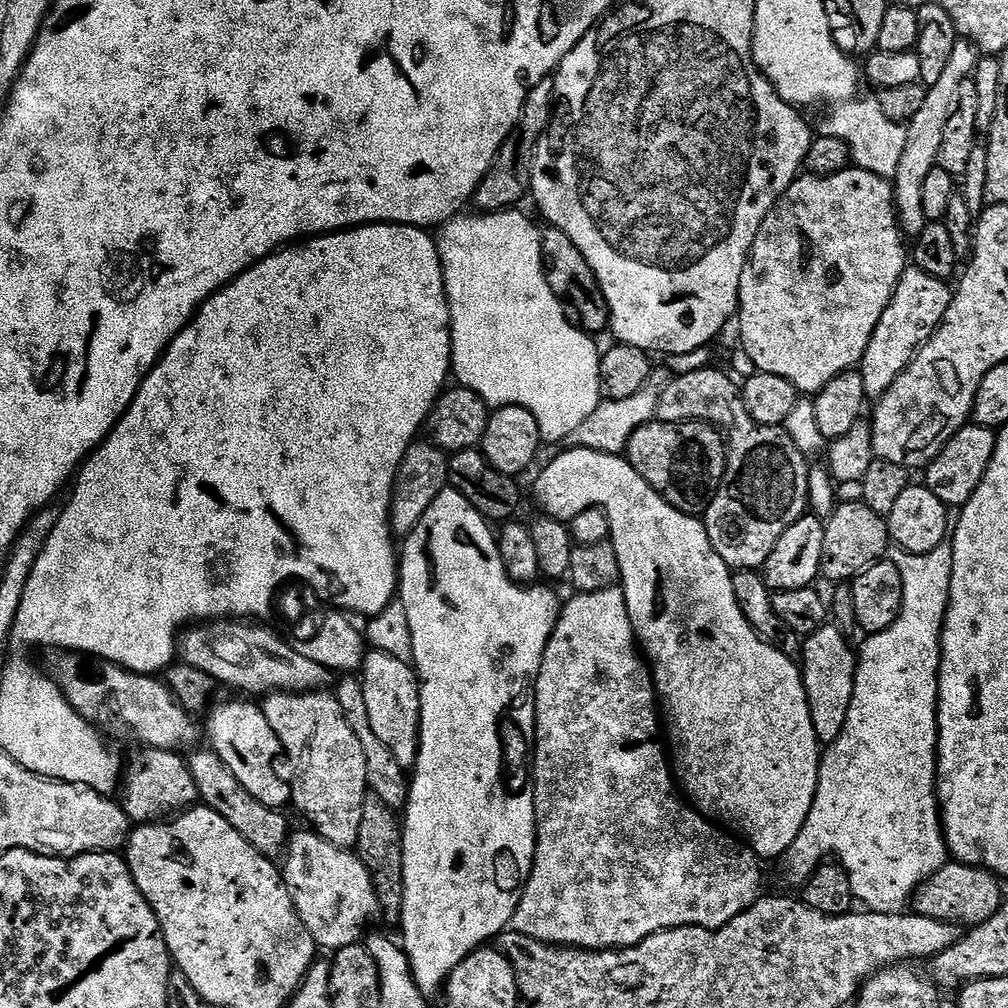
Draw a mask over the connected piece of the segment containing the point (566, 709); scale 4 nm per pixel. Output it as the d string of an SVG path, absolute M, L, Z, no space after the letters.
M617 586L597 592L582 592L573 597L569 604L567 601L560 609L560 616L556 619L556 625L548 639L540 673L536 679L536 761L533 762L530 773L536 807L536 853L530 878L520 893L520 901L510 925L511 931L526 934L543 944L587 948L589 952L598 952L613 948L633 948L648 936L653 936L655 932L664 932L667 928L726 926L731 920L738 918L738 914L745 912L761 895L761 861L747 844L717 826L708 817L701 816L678 791L678 784L670 767L670 756L662 739L656 685L649 665L638 651L636 632L626 610L624 589Z

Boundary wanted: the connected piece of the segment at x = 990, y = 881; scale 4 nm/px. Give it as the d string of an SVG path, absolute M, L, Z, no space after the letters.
M949 862L938 870L926 882L916 889L910 901L910 908L915 915L926 918L938 918L938 922L950 922L961 926L985 924L1000 905L1005 903L1006 896L1000 889L1001 881L986 868L974 864Z

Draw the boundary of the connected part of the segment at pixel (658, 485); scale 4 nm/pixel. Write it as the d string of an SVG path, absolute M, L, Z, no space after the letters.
M695 418L685 419L683 422L669 422L668 420L655 419L651 424L634 430L626 449L626 458L650 482L650 486L670 506L682 510L688 516L703 517L710 506L714 494L724 481L724 468L728 464L728 453L726 451L726 440L721 429Z

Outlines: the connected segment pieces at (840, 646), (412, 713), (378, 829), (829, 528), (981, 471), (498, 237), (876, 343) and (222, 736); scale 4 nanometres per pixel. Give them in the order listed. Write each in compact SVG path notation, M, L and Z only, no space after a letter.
M826 622L814 634L807 636L802 644L802 675L810 718L816 739L824 746L833 744L838 734L842 734L842 726L846 726L846 714L850 714L850 702L854 698L858 656L848 645L848 640L849 637L835 623Z
M369 651L364 658L362 683L366 710L370 714L370 730L378 734L378 738L398 758L398 762L406 770L415 769L416 751L420 748L420 679L416 677L416 669L407 660L399 660L385 652Z
M369 795L362 806L362 826L358 826L358 842L355 853L366 866L378 894L383 919L399 921L404 905L404 871L402 870L402 846L404 830L397 809L386 806L374 795Z
M859 499L849 504L837 503L831 516L824 520L826 543L822 546L821 577L826 581L851 582L865 572L872 564L885 559L890 552L888 522L885 517L874 514L870 506L866 506Z
M969 422L944 444L944 449L936 455L923 469L922 484L927 487L935 497L940 498L949 509L959 510L978 490L982 478L986 478L986 470L990 466L990 458L994 458L997 433L991 428L975 422Z
M520 210L485 212L483 214L475 214L476 216L468 215L461 214L455 216L455 218L448 221L447 224L439 229L440 236L438 235L440 265L442 266L444 285L446 286L446 294L448 295L448 309L450 310L450 318L452 319L451 375L459 387L474 390L474 394L481 396L487 402L489 409L495 410L497 408L505 408L506 406L522 406L526 410L530 410L530 414L534 414L534 422L538 422L538 426L540 427L541 441L545 445L560 443L560 445L563 445L574 434L574 430L578 430L578 426L582 426L582 422L586 422L586 418L590 418L590 414L594 414L594 410L598 410L598 406L602 403L600 394L601 349L596 349L596 344L592 341L595 339L589 333L573 323L560 297L556 296L552 287L548 285L548 279L544 273L544 252L540 249L541 229L539 227L536 229L520 213Z
M915 266L905 267L901 271L898 286L882 318L878 318L870 346L866 346L866 354L858 365L862 374L862 386L866 386L869 401L875 402L886 395L896 379L912 365L921 346L936 333L952 301L953 289L947 288L948 286L945 281L926 274L926 270Z
M240 699L244 700L228 700L225 704L218 705L217 708L215 705L207 713L208 732L206 728L206 736L207 739L208 736L212 739L210 747L212 751L218 754L218 758L222 758L222 762L226 762L226 766L230 766L234 778L238 778L238 782L242 782L242 786L246 786L246 790L250 790L250 794L254 794L254 798L258 798L258 802L262 802L262 806L270 806L281 810L287 809L292 799L292 785L285 777L283 780L276 773L276 755L279 757L282 752L280 740L274 734L274 730L270 730L270 722L266 722L263 707L251 699Z

